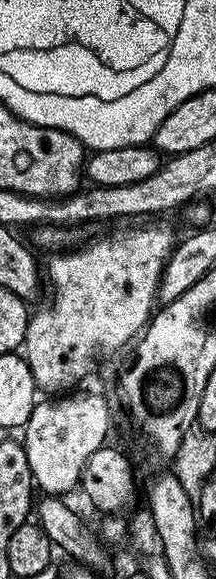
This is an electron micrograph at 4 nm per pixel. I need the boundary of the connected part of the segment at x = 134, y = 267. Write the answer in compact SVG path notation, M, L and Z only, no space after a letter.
M159 221L144 223L147 223L144 227L119 231L116 235L103 235L84 247L76 246L48 258L51 260L47 267L45 263L45 279L46 282L47 279L51 282L55 296L44 307L39 307L36 311L34 308L27 320L27 332L21 348L21 354L27 360L33 381L40 392L48 391L48 396L55 397L78 388L78 383L94 369L95 362L102 355L111 355L114 351L121 350L146 328L156 310L161 273L175 247L177 235L169 228L162 227Z

